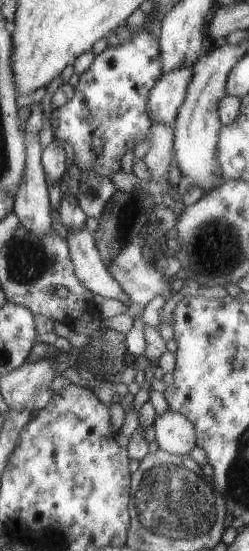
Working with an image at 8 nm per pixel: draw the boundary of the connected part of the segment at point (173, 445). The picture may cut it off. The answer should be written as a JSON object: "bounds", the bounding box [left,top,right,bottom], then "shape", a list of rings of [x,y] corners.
{"bounds":[154,408,199,454],"shape":[[[169,408],[154,426],[158,446],[171,454],[191,454],[199,445],[194,424],[180,412]]]}

